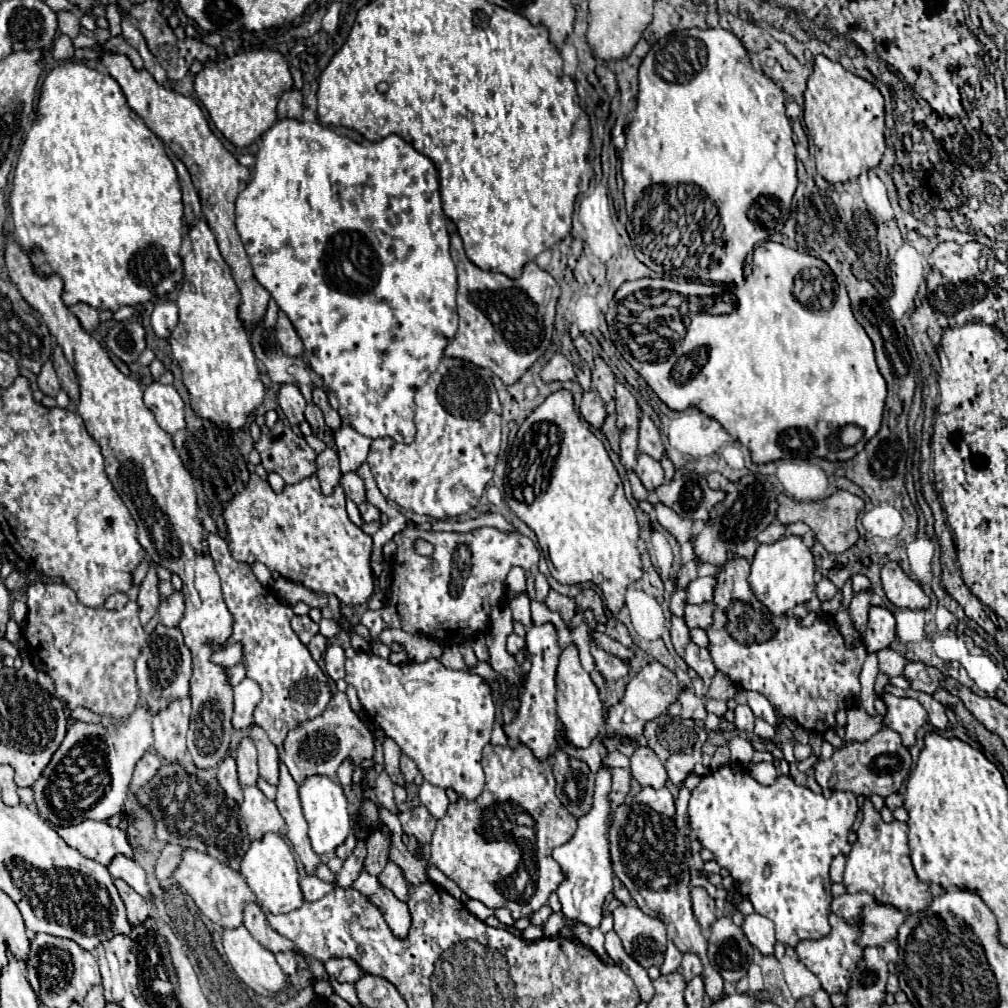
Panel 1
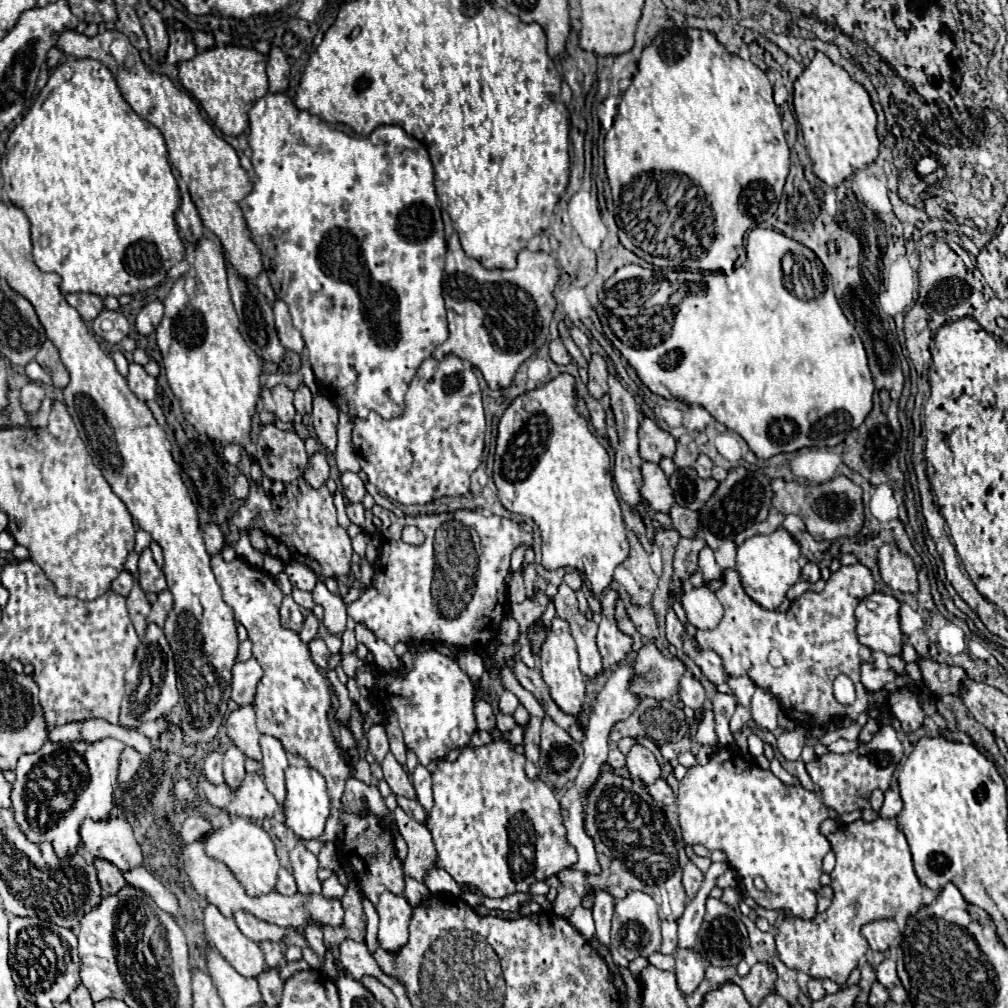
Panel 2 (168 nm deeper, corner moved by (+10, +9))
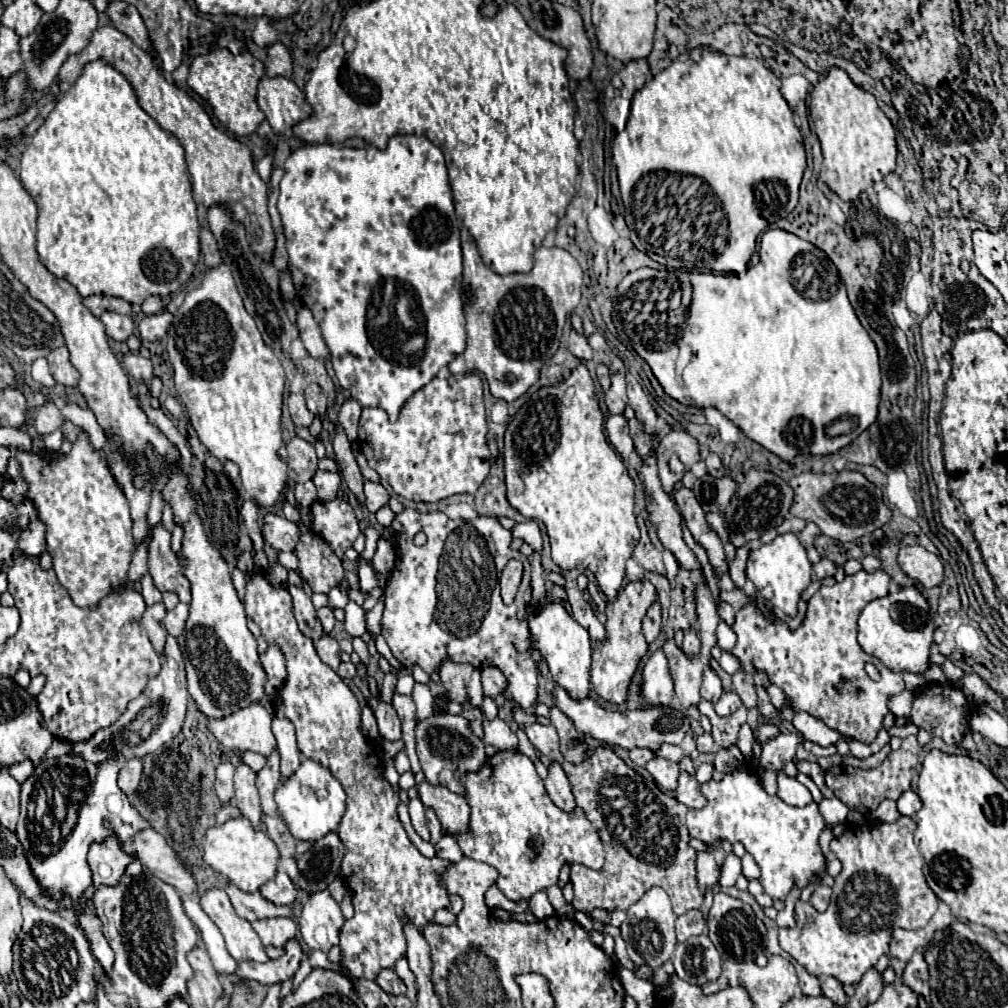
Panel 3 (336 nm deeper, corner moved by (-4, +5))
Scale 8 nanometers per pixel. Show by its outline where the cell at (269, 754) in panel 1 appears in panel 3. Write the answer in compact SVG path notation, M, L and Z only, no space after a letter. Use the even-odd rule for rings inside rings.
M254 702L222 720L210 720L210 728L218 742L228 750L250 750L268 756L276 748L270 722L272 714L260 702Z

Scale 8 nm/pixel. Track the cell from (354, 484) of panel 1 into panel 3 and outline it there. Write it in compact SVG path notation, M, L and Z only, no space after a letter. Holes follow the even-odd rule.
M364 482L364 494L366 494L366 508L370 512L378 512L390 500L388 490L380 482Z

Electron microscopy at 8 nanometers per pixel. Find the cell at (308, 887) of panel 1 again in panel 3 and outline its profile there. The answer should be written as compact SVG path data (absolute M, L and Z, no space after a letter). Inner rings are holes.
M278 872L274 876L274 880L270 880L270 884L264 884L258 892L266 900L270 900L272 904L278 904L278 906L292 904L296 900L296 896L298 896L296 886L292 884L292 880L288 878L288 874L284 874L284 872Z

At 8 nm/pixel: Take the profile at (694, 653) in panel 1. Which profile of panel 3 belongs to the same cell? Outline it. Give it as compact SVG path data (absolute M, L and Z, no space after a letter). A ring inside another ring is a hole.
M736 672L732 676L732 682L734 682L734 692L740 696L742 704L746 706L746 710L756 708L758 706L758 696L756 696L752 678L748 674L744 674L744 672Z

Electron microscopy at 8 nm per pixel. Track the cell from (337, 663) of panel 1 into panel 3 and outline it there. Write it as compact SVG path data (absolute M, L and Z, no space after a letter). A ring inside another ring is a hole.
M324 636L324 638L320 638L314 646L316 646L318 656L320 656L332 670L338 670L338 664L340 664L340 648L338 648L338 642L336 642L332 636Z

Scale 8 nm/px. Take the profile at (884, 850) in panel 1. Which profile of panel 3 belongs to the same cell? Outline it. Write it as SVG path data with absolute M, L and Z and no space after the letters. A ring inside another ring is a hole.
M900 816L892 824L846 822L844 832L830 842L842 870L834 878L828 910L818 912L798 900L794 906L796 926L778 928L782 950L814 976L834 976L842 984L858 984L862 974L888 952L892 928L912 928L912 914L908 914L912 910L908 908L924 908L922 924L926 926L938 908L938 898L922 874L924 860L912 840L914 830L916 822L910 816Z

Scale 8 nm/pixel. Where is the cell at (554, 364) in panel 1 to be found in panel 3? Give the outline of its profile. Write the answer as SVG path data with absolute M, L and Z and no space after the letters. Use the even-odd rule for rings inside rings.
M578 332L570 334L570 352L576 358L582 358L582 360L590 360L592 358L592 348L588 344L588 338L584 334L578 334Z

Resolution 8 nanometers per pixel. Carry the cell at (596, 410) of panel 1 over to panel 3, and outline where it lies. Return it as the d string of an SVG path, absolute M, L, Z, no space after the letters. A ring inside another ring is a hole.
M610 416L606 420L606 432L608 432L608 440L612 442L612 446L620 452L624 460L628 460L630 454L636 452L632 436L628 432L628 422L624 416Z

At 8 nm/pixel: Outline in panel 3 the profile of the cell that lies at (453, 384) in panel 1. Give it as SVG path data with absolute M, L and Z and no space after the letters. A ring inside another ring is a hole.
M468 372L460 378L434 378L430 384L414 392L402 406L396 422L390 422L382 408L362 408L358 442L368 464L378 476L392 486L392 490L414 502L438 502L454 494L474 494L488 476L490 462L486 446L486 412L482 402L482 380L476 372Z

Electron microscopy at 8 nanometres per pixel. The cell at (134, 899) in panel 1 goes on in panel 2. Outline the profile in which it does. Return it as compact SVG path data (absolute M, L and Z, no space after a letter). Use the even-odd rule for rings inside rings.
M96 858L94 866L98 870L98 880L102 884L102 894L104 896L112 896L112 894L120 892L120 888L126 886L126 880L124 880L122 872L114 864L108 864L106 860Z

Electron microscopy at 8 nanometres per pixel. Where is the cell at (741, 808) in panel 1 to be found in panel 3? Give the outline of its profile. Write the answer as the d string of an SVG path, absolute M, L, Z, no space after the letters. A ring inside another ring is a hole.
M750 768L726 774L722 782L710 780L702 784L702 794L706 796L708 804L702 810L688 810L686 826L690 836L704 842L742 842L756 858L762 870L760 884L770 898L784 900L794 884L804 888L812 874L826 870L826 860L818 844L818 836L826 822L816 802L796 808L778 796L768 796L760 784L760 778Z

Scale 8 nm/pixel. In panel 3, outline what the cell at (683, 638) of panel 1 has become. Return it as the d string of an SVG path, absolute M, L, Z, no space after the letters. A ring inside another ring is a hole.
M690 628L690 630L684 634L682 652L684 652L686 656L698 656L698 654L700 654L700 638L698 638L698 632L696 632L694 628Z

